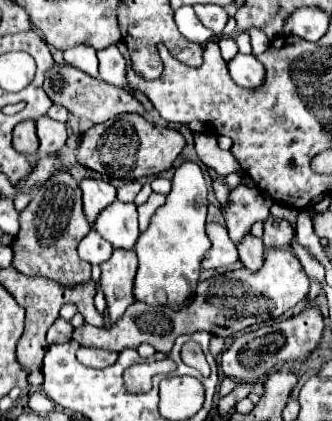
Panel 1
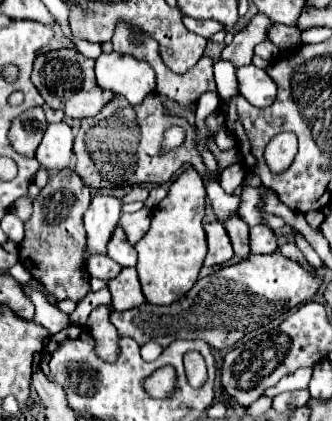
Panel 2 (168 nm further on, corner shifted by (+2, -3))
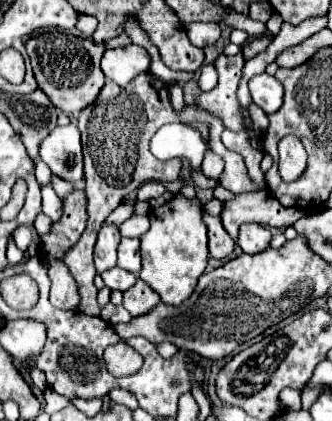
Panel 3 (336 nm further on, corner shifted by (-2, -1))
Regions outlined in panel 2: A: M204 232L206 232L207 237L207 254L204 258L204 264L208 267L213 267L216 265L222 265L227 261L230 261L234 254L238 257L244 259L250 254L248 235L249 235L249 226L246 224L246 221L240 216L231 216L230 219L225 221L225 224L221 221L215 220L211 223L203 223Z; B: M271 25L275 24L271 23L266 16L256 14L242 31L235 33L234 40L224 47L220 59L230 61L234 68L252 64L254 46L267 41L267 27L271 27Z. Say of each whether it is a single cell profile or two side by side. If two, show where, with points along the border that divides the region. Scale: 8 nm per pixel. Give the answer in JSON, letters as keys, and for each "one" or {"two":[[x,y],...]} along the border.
{"A":{"two":[[224,224],[226,236],[235,253]]},"B":"one"}

